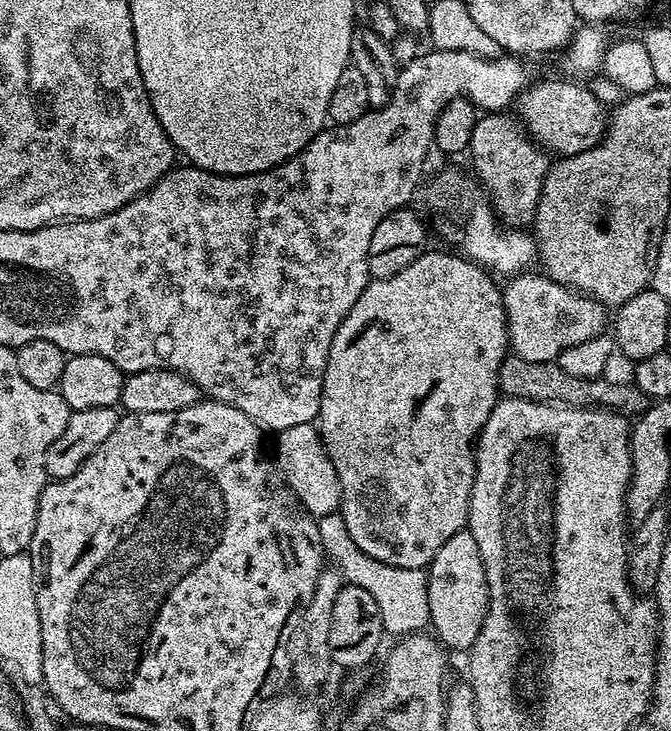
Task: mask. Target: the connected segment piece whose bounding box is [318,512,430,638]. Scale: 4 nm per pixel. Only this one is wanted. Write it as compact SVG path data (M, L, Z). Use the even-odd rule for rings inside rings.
M339 512L321 516L318 520L318 534L324 547L325 557L340 571L341 576L350 584L362 586L378 602L382 614L382 626L392 638L403 638L420 634L430 624L430 598L428 597L428 574L422 568L395 568L386 566L358 550L354 538L346 530L346 522Z

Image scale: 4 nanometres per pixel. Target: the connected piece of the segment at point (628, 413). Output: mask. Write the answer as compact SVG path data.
M515 354L504 357L500 367L499 391L509 400L529 400L539 404L555 402L568 404L571 408L604 408L607 412L619 412L625 418L635 418L645 412L649 399L635 384L615 384L609 378L574 378L562 370L558 362L526 362L526 358Z

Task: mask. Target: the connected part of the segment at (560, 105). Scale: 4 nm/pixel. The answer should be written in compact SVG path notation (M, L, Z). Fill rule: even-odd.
M540 80L529 83L528 87L516 97L514 112L524 131L540 145L541 148L557 157L573 156L582 150L590 150L604 136L606 127L606 108L598 98L590 94L584 82L575 84L572 80Z

